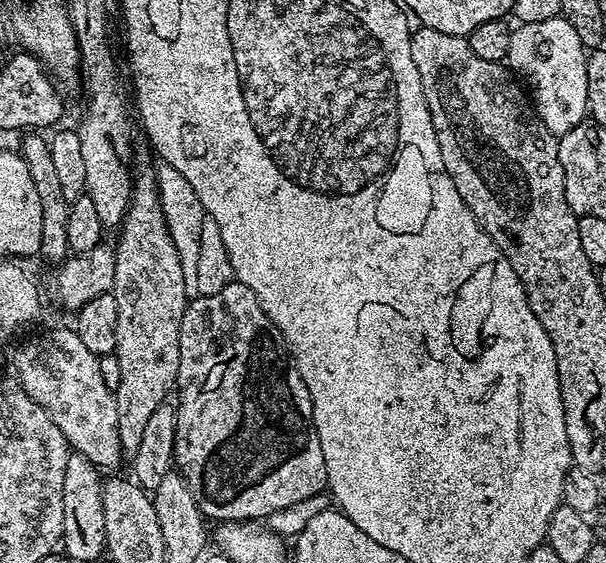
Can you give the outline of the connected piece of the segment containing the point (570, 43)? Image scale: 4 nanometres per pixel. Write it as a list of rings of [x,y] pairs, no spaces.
[[[564,16],[547,18],[547,22],[531,22],[517,24],[511,34],[511,50],[509,51],[508,67],[523,81],[531,103],[537,110],[537,117],[551,130],[555,137],[566,136],[575,126],[586,123],[589,103],[587,102],[587,49],[579,42],[579,34],[571,27]]]

